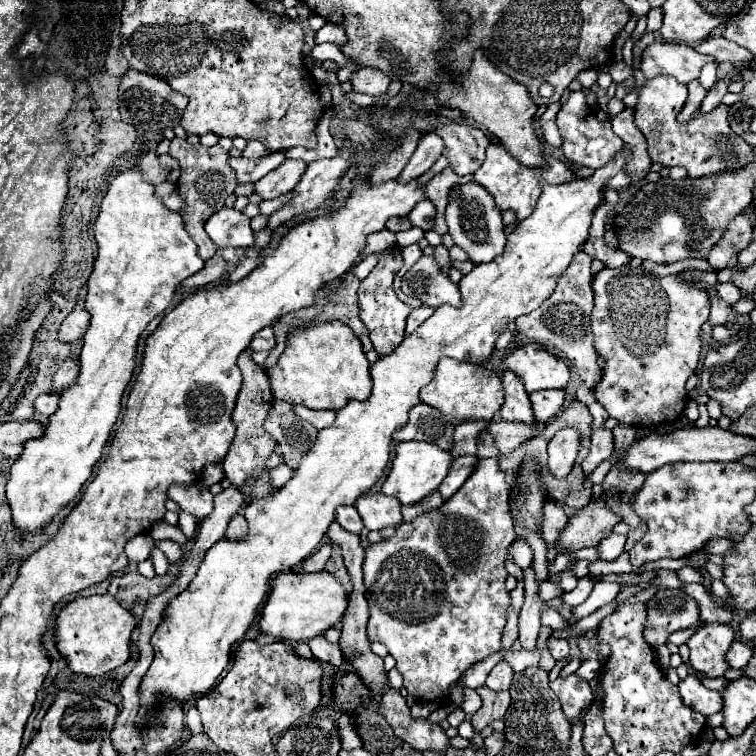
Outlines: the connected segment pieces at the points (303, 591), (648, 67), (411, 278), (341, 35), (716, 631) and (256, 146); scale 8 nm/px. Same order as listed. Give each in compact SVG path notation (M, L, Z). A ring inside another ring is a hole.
M280 573L272 579L272 591L260 617L260 631L274 639L288 639L294 643L310 641L330 627L336 627L346 609L348 593L344 593L340 581L330 573Z
M654 41L640 55L640 71L646 79L656 75L672 75L686 85L688 81L698 79L702 65L708 61L714 59L710 55L696 53L690 45Z
M422 255L402 277L402 291L420 299L428 307L460 305L460 291L446 275L442 275L432 255Z
M326 23L322 29L316 31L316 37L314 37L316 43L324 43L324 41L330 41L334 45L344 45L346 43L346 33L340 25L334 25L334 23Z
M704 623L686 643L690 647L690 665L704 673L706 677L722 677L730 671L726 653L734 641L734 631L730 625Z
M250 141L246 145L246 149L242 151L242 157L248 157L248 159L258 159L258 157L264 157L264 155L268 155L266 147L260 145L260 143L256 143L256 141Z

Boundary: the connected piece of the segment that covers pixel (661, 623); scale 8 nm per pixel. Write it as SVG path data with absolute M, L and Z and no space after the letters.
M680 589L658 591L646 603L644 639L650 647L660 647L674 631L686 629L698 621L698 605Z

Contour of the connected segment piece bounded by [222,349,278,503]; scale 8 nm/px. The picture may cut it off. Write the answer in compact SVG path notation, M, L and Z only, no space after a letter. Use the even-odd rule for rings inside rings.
M252 349L242 351L242 355L238 357L238 367L242 371L244 383L242 383L242 389L240 389L240 395L236 399L236 407L234 407L234 413L232 413L232 421L236 425L236 437L230 445L230 451L228 451L222 467L224 467L226 479L230 481L230 485L238 487L244 495L248 495L248 503L250 503L254 499L270 497L278 491L278 489L274 489L274 485L270 485L270 469L266 467L268 457L274 453L276 441L262 429L266 415L272 407L274 395L272 395L266 371L260 369L252 361Z

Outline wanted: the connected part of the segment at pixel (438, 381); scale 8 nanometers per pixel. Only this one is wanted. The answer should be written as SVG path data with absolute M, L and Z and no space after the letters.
M444 357L438 363L438 369L434 369L432 381L420 389L420 401L442 411L442 415L454 425L464 421L476 421L476 419L490 421L504 403L502 381L494 371L488 371L482 365Z

